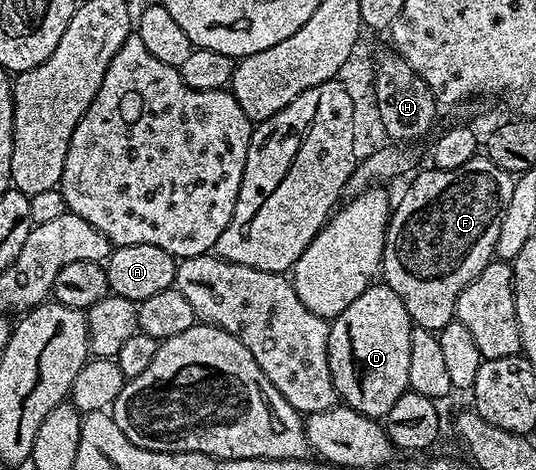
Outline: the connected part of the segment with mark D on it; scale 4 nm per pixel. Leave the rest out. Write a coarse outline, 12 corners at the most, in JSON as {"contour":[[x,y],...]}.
{"contour":[[372,283],[330,321],[346,407],[386,418],[408,391],[405,302]]}

